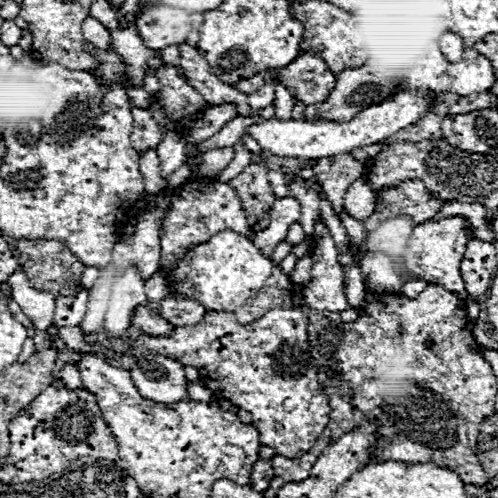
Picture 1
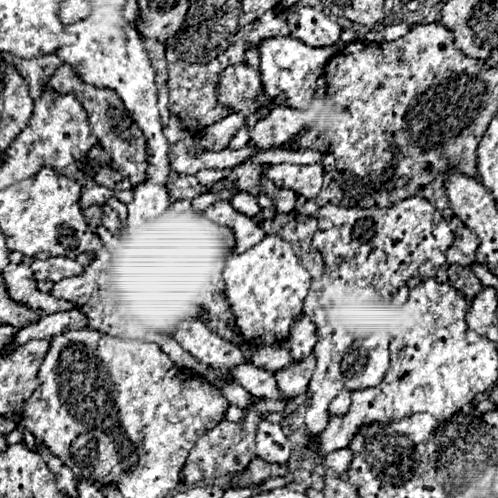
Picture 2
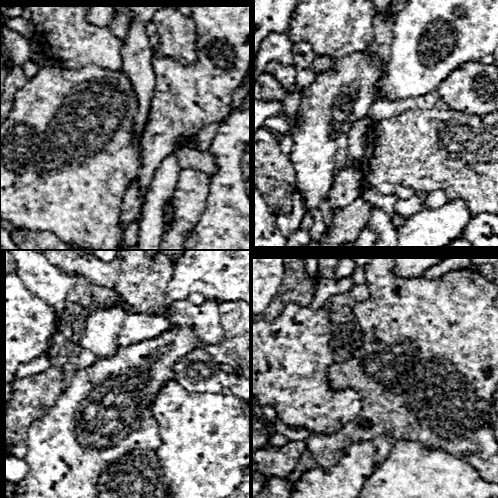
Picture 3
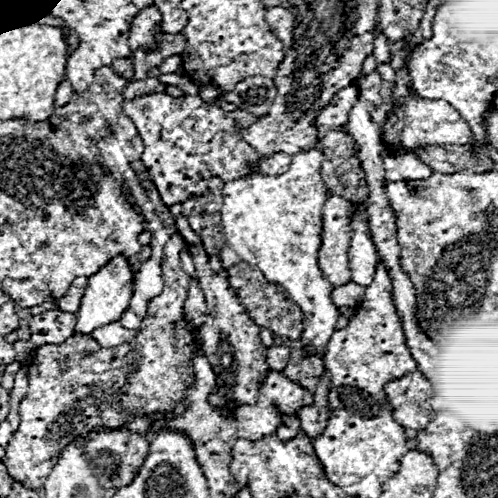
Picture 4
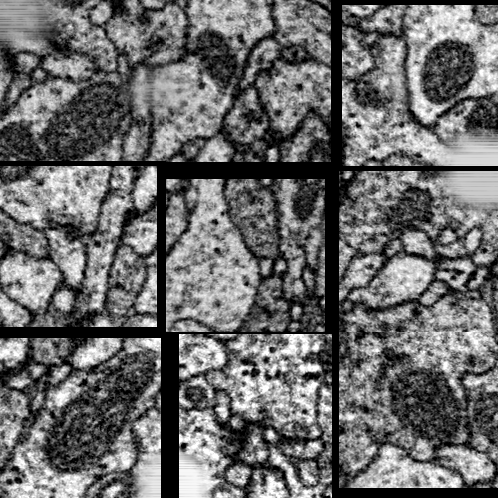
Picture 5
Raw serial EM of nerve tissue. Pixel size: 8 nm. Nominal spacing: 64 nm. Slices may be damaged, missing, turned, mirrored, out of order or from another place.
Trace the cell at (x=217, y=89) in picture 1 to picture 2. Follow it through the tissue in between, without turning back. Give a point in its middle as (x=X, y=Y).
(x=54, y=269)

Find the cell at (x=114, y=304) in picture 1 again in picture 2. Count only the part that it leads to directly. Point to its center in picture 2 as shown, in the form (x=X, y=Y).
(x=259, y=381)

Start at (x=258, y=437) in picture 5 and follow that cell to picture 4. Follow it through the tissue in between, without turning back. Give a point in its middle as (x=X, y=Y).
(x=169, y=65)

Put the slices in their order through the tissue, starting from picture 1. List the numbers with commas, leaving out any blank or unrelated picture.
1, 2, 3, 4, 5

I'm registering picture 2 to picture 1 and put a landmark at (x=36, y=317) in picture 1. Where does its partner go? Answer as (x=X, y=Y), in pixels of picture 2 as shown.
(x=275, y=478)

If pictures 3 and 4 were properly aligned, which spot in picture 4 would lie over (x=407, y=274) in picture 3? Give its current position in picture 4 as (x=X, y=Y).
(x=105, y=273)

